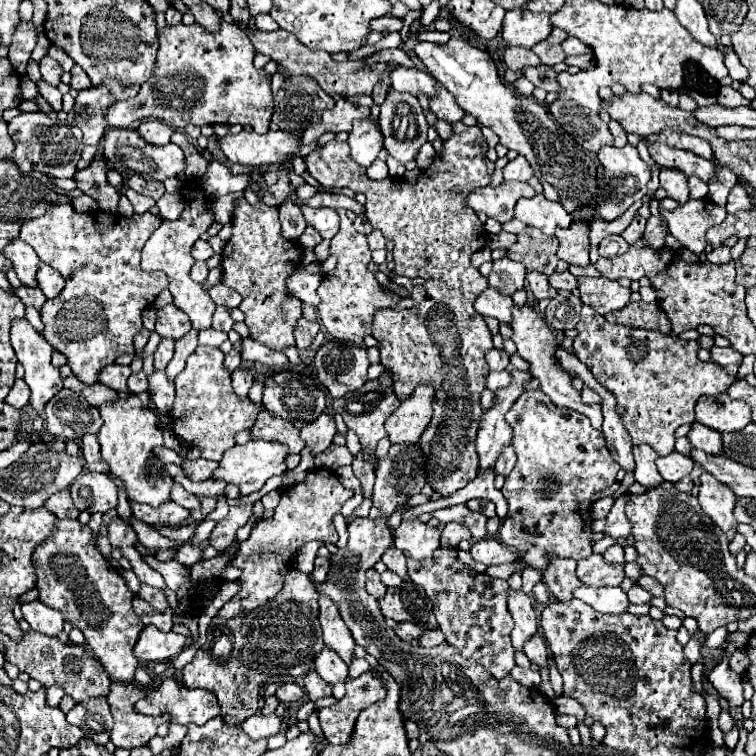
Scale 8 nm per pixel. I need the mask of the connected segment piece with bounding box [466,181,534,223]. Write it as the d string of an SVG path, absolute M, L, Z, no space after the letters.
M502 181L498 187L482 187L474 189L466 197L466 207L474 209L476 213L486 213L488 217L506 223L514 217L514 205L520 197L532 197L532 189L528 183L516 181Z

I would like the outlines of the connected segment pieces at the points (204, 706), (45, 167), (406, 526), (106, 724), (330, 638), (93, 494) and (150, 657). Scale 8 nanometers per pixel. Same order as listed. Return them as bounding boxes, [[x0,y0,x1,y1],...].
[[136,677,220,725],[8,113,84,179],[394,519,440,561],[66,699,112,745],[318,595,356,663],[70,473,118,513],[134,627,188,661]]

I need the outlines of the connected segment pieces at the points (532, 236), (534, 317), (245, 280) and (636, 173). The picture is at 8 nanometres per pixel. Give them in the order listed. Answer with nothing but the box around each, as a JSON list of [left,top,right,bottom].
[[506,227,558,275],[512,303,602,429],[222,199,302,351],[596,147,652,221]]

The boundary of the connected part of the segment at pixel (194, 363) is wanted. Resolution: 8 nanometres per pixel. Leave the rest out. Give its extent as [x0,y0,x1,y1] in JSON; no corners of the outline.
[170,347,264,461]

